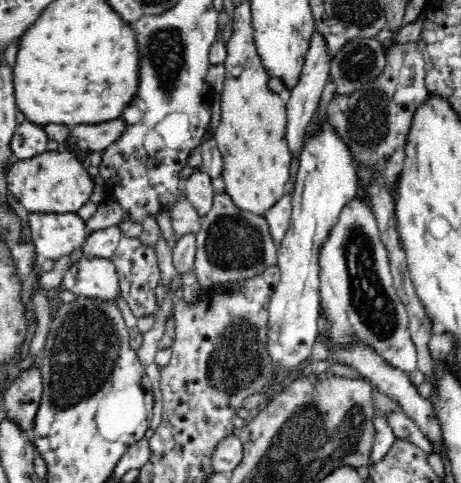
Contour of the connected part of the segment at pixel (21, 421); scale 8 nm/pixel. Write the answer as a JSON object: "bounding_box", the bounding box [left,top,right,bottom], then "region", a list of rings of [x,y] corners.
{"bounding_box":[3,368,43,433],"region":[[[29,368],[10,384],[3,394],[4,410],[10,422],[26,433],[32,433],[43,394],[41,371]]]}

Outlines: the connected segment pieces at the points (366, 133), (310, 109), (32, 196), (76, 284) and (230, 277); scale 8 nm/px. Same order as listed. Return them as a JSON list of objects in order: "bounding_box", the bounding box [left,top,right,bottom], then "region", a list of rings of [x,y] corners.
[{"bounding_box":[328,44,431,187],"region":[[[394,44],[387,52],[384,72],[374,82],[368,82],[352,96],[335,93],[328,104],[328,120],[348,143],[356,170],[360,163],[372,163],[382,169],[382,175],[392,187],[396,187],[403,167],[405,146],[417,110],[431,96],[425,83],[425,64],[418,45]]]},{"bounding_box":[287,34,330,158],"region":[[[313,34],[310,49],[305,55],[305,61],[301,73],[299,74],[298,82],[291,88],[291,95],[287,100],[287,145],[291,154],[291,158],[298,158],[304,146],[304,136],[308,130],[308,124],[312,120],[312,116],[318,108],[320,102],[320,94],[324,84],[329,80],[330,60],[327,58],[328,49],[326,49],[324,39],[320,34]]]},{"bounding_box":[7,149,94,213],"region":[[[69,149],[46,151],[24,161],[16,160],[7,174],[9,193],[27,211],[48,211],[56,213],[77,213],[94,192],[94,180],[87,166],[78,155]]]},{"bounding_box":[61,255,120,301],"region":[[[83,255],[64,271],[61,284],[64,290],[78,295],[114,301],[120,298],[119,278],[111,258]]]},{"bounding_box":[193,192,280,292],"region":[[[227,192],[215,194],[212,208],[200,217],[196,244],[193,266],[202,292],[214,284],[255,277],[279,260],[280,244],[274,241],[265,215],[242,210]]]}]

